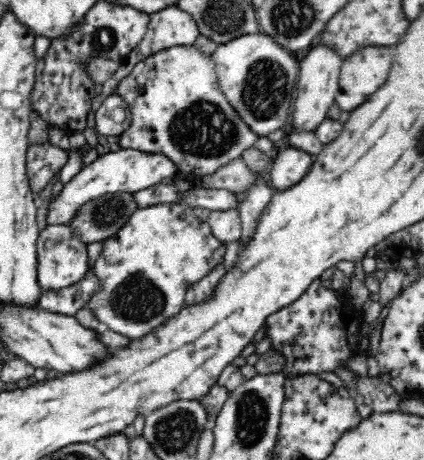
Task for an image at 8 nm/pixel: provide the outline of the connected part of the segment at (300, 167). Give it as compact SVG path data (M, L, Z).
M290 146L283 152L275 152L268 171L270 185L276 191L283 191L298 184L310 170L314 156Z

